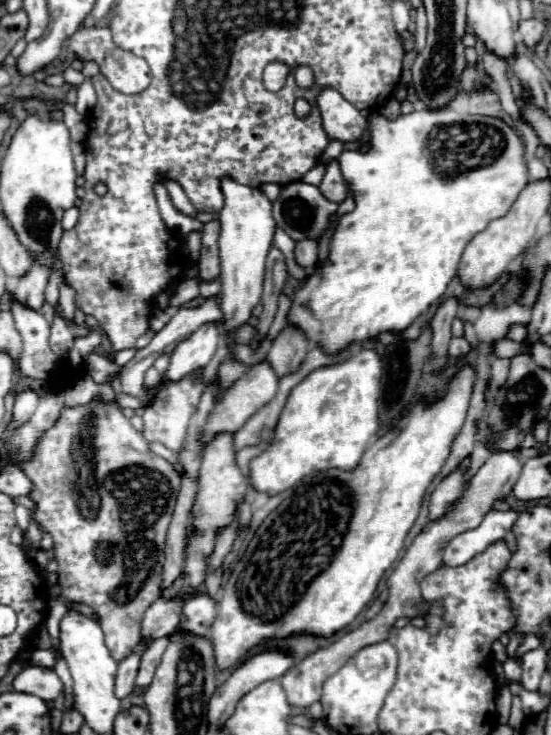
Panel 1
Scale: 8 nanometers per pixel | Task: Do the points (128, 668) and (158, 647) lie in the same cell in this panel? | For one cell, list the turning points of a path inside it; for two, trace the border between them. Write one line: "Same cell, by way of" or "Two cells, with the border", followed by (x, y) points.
Two cells, with the border (136, 687), (135, 680), (137, 679), (137, 674), (139, 673), (141, 658), (143, 657), (143, 654), (145, 654), (145, 652), (149, 649), (151, 641)

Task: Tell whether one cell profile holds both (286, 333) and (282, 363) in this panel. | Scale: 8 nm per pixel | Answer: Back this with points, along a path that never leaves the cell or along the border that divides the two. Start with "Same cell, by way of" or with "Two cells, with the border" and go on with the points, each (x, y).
Same cell, by way of (283, 348)

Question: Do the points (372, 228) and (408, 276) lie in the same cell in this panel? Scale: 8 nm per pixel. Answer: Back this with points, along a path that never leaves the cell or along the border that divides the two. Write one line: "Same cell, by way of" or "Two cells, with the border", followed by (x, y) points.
Same cell, by way of (393, 248)

